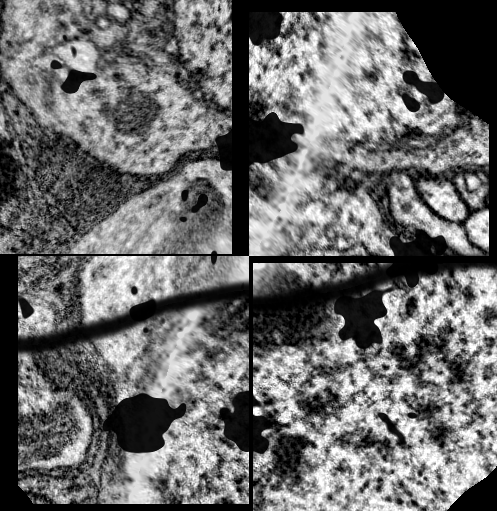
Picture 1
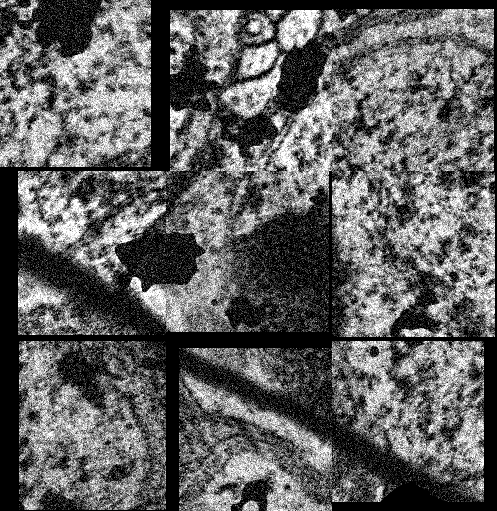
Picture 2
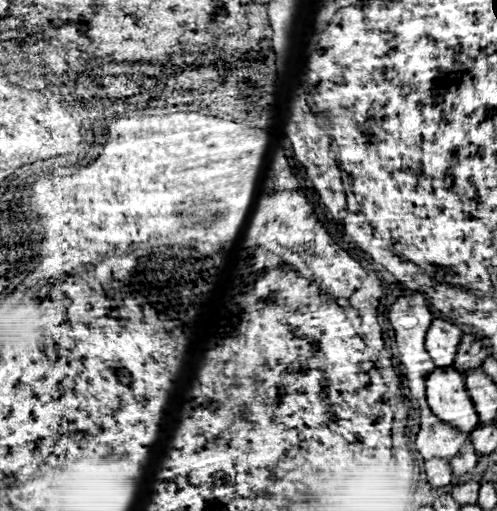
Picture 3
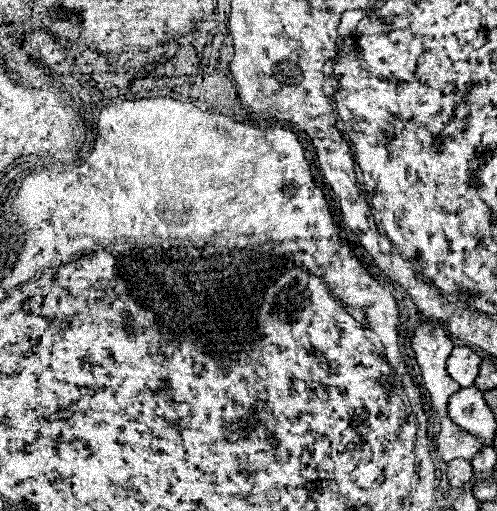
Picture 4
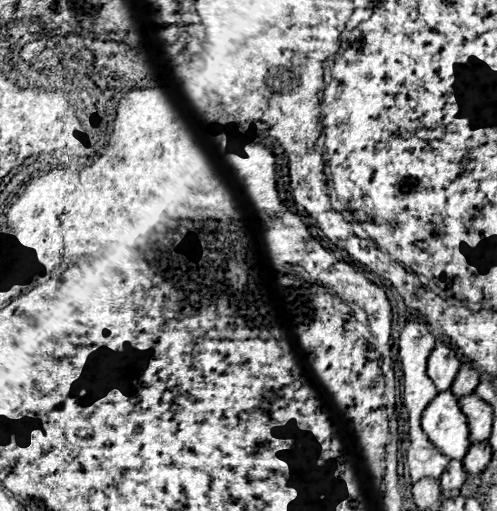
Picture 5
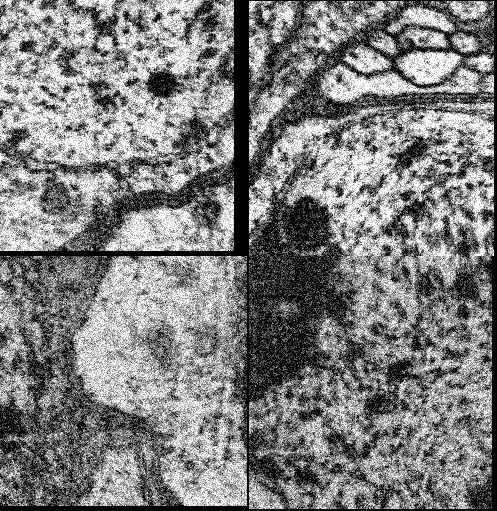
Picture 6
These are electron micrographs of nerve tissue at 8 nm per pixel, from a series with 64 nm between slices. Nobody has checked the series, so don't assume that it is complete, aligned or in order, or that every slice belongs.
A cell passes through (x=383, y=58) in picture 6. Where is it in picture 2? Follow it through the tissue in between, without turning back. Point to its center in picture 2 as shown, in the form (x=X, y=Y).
(x=253, y=61)

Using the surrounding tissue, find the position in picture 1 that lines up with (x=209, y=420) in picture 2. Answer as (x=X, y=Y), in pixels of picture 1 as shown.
(x=64, y=284)

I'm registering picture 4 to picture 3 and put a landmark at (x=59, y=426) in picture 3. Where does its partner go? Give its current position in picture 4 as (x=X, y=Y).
(x=34, y=409)

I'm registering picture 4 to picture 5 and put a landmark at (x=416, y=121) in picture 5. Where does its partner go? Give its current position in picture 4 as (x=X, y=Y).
(x=425, y=120)

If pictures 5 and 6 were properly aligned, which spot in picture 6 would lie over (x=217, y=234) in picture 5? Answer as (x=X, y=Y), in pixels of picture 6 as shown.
(x=253, y=322)

